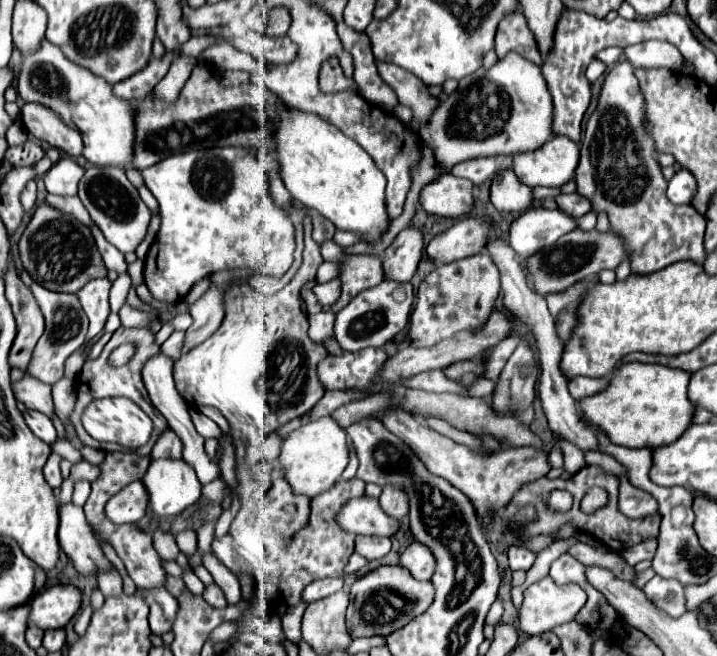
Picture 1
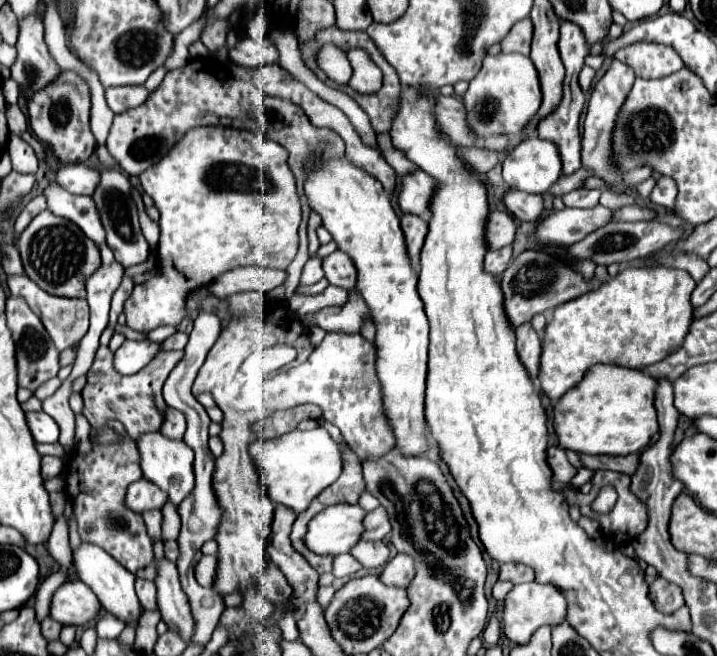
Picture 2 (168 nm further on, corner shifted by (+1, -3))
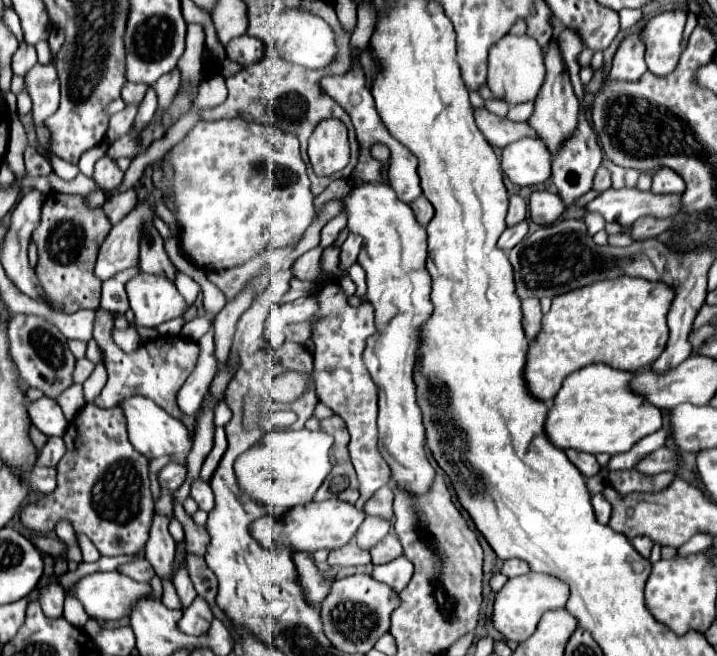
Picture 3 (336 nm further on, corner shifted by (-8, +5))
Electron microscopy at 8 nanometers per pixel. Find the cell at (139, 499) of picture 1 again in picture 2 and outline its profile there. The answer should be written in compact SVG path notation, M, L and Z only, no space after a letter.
M142 478L142 480L128 486L124 502L132 512L144 514L148 510L162 508L166 504L166 494L156 484Z

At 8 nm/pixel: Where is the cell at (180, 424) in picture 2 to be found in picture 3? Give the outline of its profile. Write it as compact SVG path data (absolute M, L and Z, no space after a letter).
M209 330L197 344L199 344L197 366L177 394L179 408L183 410L185 416L197 412L197 408L201 406L201 400L207 394L207 390L209 390L209 386L217 374L217 368L219 368L219 360L215 358L215 352L213 352L215 350L213 330Z

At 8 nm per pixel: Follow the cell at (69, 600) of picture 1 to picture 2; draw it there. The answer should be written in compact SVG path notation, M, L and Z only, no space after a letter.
M64 582L52 598L50 604L50 618L60 622L62 626L78 626L90 622L100 610L98 598L94 592L82 584L76 582Z

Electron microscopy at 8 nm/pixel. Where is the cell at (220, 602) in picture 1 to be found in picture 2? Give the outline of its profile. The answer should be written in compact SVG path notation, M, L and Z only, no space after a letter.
M202 556L196 564L196 580L204 588L212 588L216 580L216 556Z

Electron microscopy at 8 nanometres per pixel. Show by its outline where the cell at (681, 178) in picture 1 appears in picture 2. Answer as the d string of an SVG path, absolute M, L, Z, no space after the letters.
M660 176L660 178L658 178L658 184L654 186L654 190L652 190L652 194L650 194L650 200L652 200L654 204L666 206L666 208L674 208L676 194L678 194L678 186L674 184L674 180L670 180L670 178L666 178L666 176Z

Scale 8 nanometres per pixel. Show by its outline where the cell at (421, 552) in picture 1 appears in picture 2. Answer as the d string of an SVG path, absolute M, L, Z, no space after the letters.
M396 554L382 570L382 580L390 586L408 586L414 580L414 560L406 554Z

